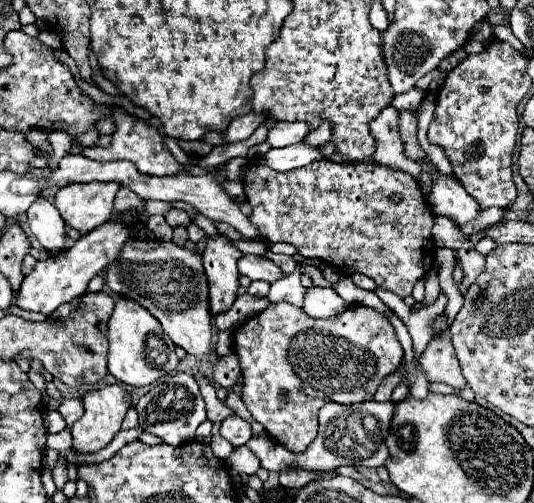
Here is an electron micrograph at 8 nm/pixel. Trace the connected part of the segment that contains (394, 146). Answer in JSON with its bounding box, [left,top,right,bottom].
[371,107,419,177]

